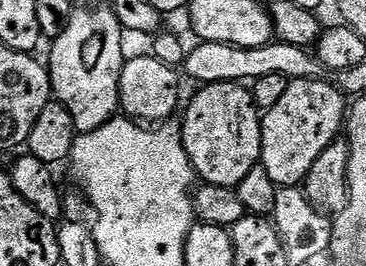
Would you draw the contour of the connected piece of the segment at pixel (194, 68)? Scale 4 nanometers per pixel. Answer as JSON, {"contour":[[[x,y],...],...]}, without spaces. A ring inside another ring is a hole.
{"contour":[[[220,42],[195,43],[195,48],[189,49],[184,65],[184,71],[199,85],[208,84],[242,84],[253,82],[260,78],[268,78],[268,74],[280,74],[284,79],[291,80],[321,80],[327,75],[326,67],[318,61],[317,55],[307,49],[281,42],[271,42],[255,48],[228,46]]]}

